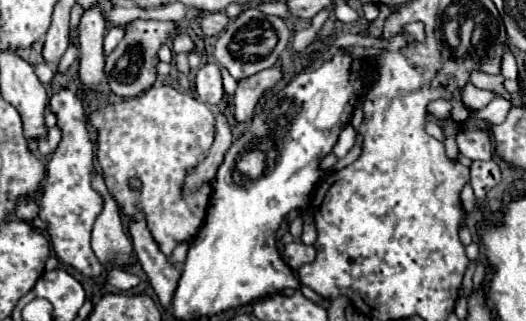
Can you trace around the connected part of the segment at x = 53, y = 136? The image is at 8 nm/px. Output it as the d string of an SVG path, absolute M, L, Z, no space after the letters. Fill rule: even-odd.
M52 127L52 129L48 131L48 143L44 143L44 147L40 147L40 153L42 153L42 155L50 155L50 153L58 147L60 139L62 139L60 127Z

